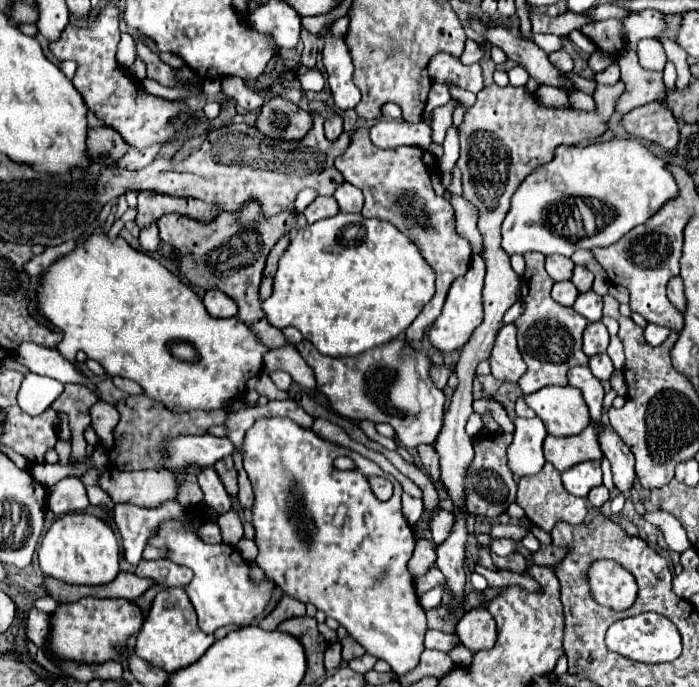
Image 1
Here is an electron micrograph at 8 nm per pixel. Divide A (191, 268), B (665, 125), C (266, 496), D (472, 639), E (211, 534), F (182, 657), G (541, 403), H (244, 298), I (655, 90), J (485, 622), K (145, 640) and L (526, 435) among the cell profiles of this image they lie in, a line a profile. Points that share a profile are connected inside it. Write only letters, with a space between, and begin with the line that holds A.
A H
B
C
D J
E
F K
G
I
L

